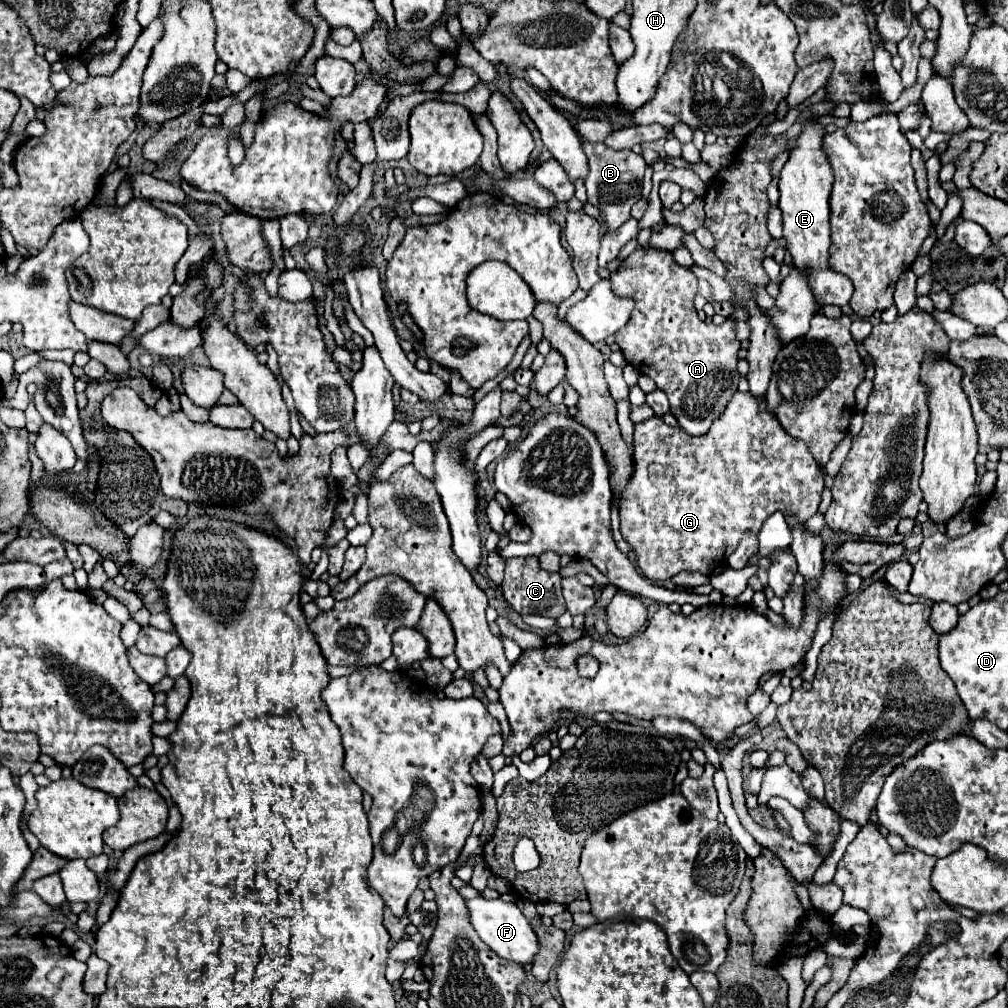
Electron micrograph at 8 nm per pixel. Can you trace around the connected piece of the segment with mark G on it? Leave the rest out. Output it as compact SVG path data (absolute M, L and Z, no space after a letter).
M740 391L734 393L734 397L726 405L724 413L712 423L710 431L704 437L692 437L684 429L670 427L670 425L666 425L658 417L650 417L650 419L646 419L646 421L642 421L642 423L636 425L636 431L634 431L634 475L630 475L630 483L624 487L622 499L620 499L618 505L620 505L620 531L622 531L622 537L630 545L632 557L636 561L636 567L642 571L642 575L646 579L650 579L654 583L660 583L660 581L666 581L672 575L680 573L680 571L698 571L702 575L714 575L716 571L720 571L720 569L726 567L726 559L736 551L736 547L740 545L742 535L744 533L758 535L762 523L774 511L782 511L788 525L790 525L790 519L796 519L796 523L802 523L802 521L810 519L818 511L818 505L822 501L822 491L824 491L824 473L822 473L822 467L816 463L816 459L810 455L810 451L808 451L808 447L804 443L800 443L798 439L790 437L778 425L780 423L776 421L776 417L766 409L764 399L756 399L754 395L740 393Z

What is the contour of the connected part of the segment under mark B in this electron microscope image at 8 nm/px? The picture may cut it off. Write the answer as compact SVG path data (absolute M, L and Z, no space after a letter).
M582 141L582 149L590 161L590 173L586 177L588 203L592 203L594 207L600 209L600 213L606 219L606 229L614 231L622 223L626 223L626 219L630 219L630 209L640 199L646 161L642 159L642 155L638 155L630 149L614 151L614 149L608 149L604 143Z

